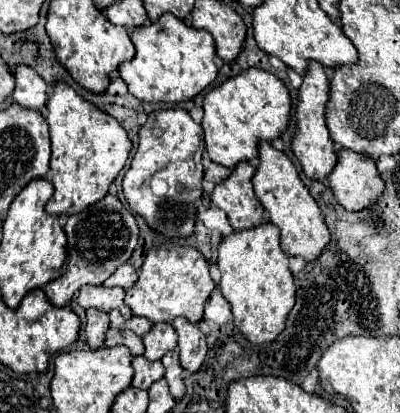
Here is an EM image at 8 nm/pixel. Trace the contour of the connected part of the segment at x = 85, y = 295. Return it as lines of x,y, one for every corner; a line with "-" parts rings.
86,285
86,287
80,287
76,301
78,301
84,309
98,307
98,309
102,309
102,311
106,311
106,313
112,311
112,309
120,309
126,319
132,317
130,307
126,307
126,303
122,305
122,301
124,301
124,289
120,289
120,287

